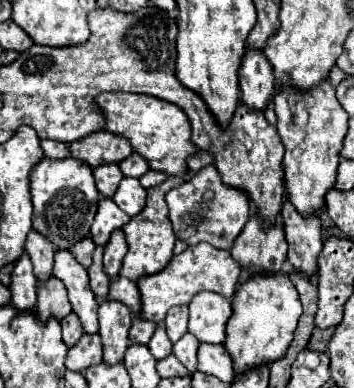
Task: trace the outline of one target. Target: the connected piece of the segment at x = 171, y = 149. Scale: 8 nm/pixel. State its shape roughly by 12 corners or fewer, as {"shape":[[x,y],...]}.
{"shape":[[130,92],[96,102],[152,170],[188,172],[198,148],[176,104]]}

